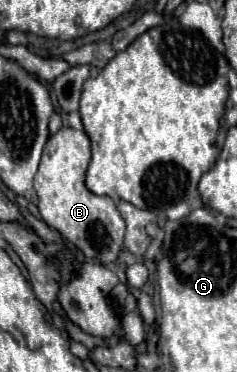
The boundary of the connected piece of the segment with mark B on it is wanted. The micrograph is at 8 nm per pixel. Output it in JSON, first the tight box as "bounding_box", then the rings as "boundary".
{"bounding_box":[34,127,124,265],"boundary":[[[62,127],[44,147],[40,169],[34,179],[38,193],[40,217],[54,227],[64,239],[74,243],[86,259],[110,265],[116,261],[124,245],[124,219],[110,197],[94,195],[84,185],[84,175],[90,163],[90,141],[84,131]]]}

